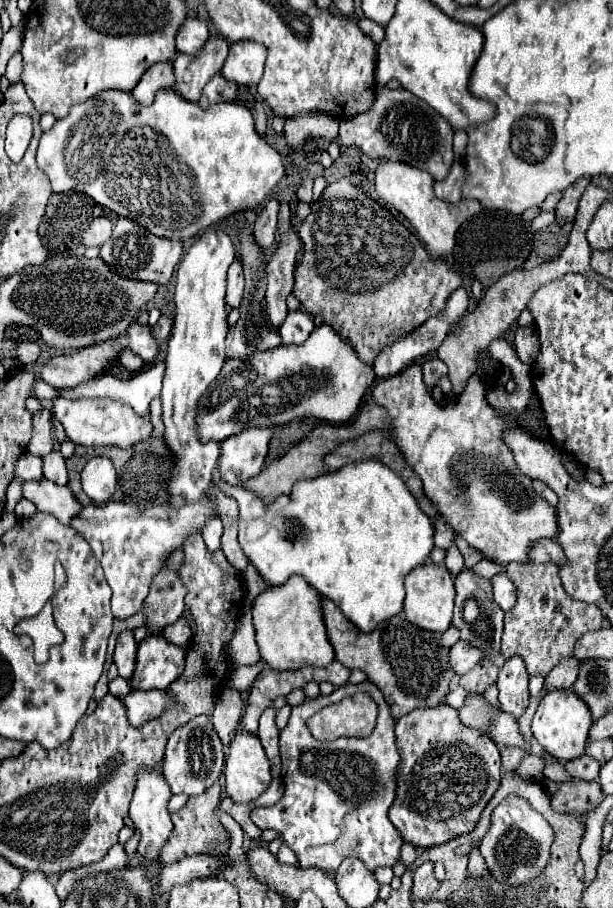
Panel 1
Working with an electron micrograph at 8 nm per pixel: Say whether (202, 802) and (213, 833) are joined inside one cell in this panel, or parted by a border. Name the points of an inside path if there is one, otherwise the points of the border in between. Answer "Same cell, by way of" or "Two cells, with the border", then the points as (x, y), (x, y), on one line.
Same cell, by way of (202, 819)

